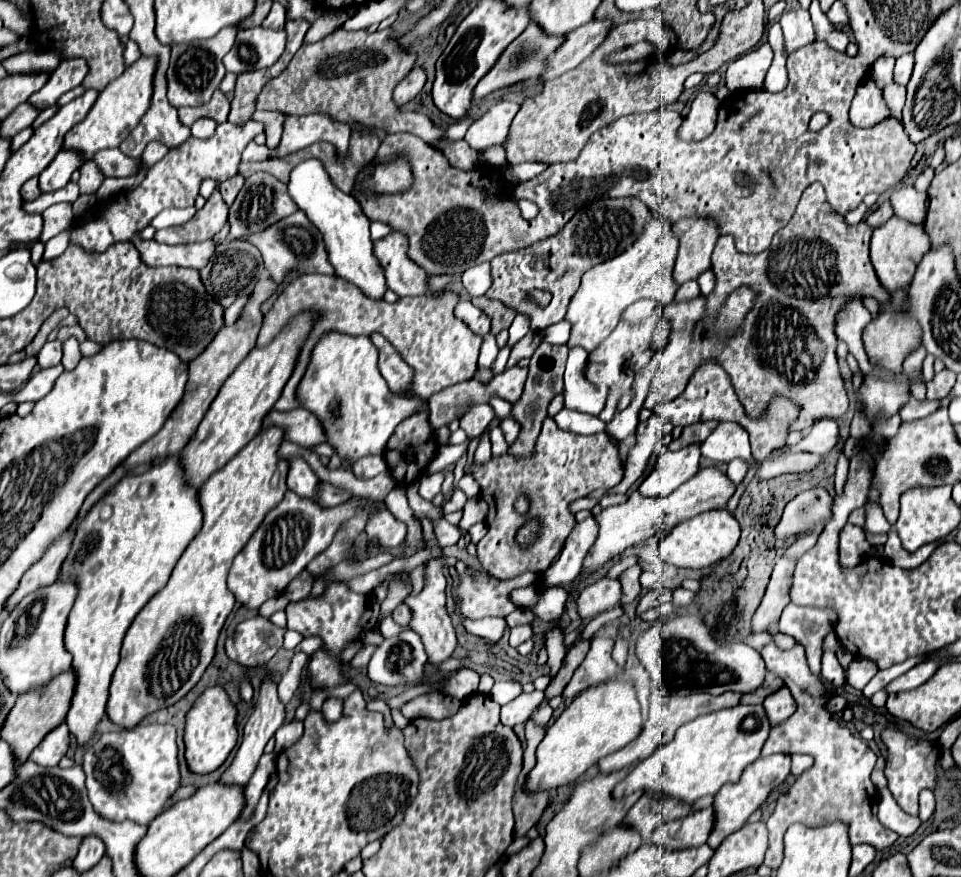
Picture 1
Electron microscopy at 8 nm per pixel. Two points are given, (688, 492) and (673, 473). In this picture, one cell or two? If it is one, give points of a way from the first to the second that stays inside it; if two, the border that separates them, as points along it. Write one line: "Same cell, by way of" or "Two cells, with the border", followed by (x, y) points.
Two cells, with the border (637, 491), (643, 497), (667, 497), (667, 495), (673, 493), (683, 483), (692, 479), (692, 476), (695, 476), (698, 471)

